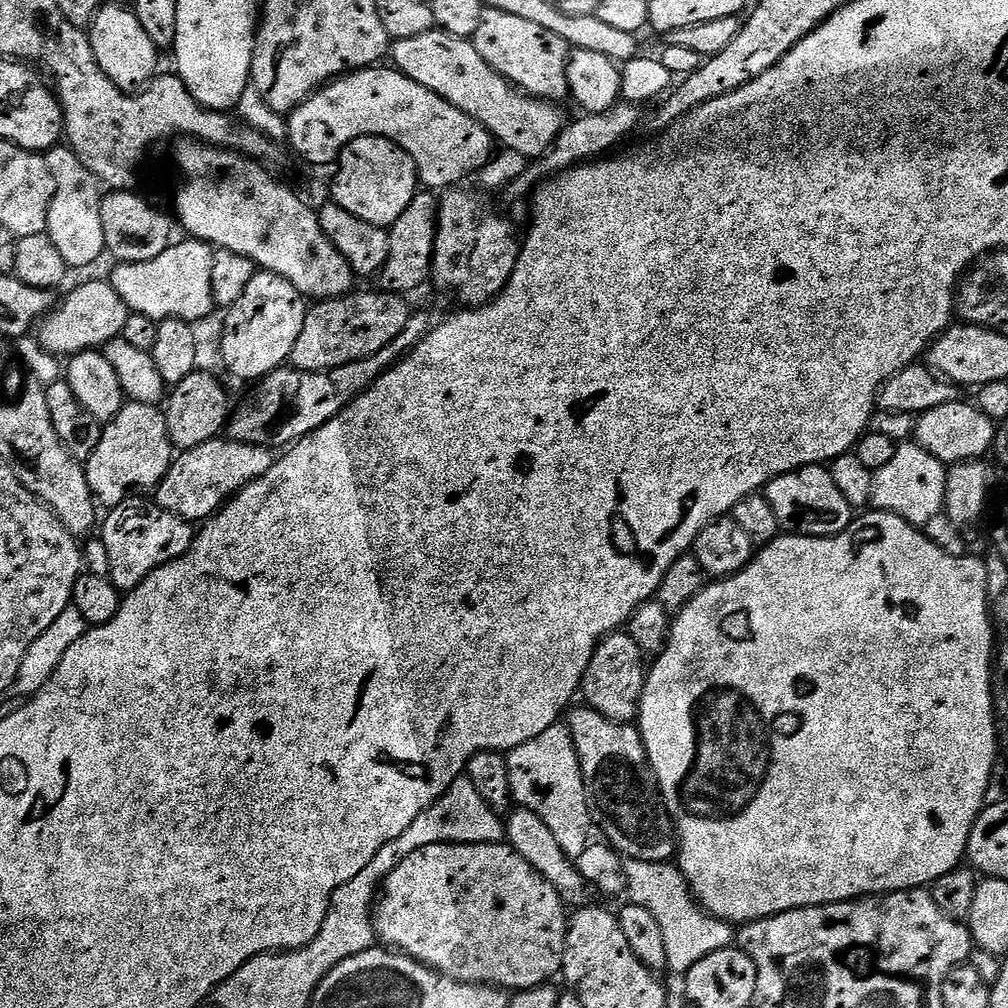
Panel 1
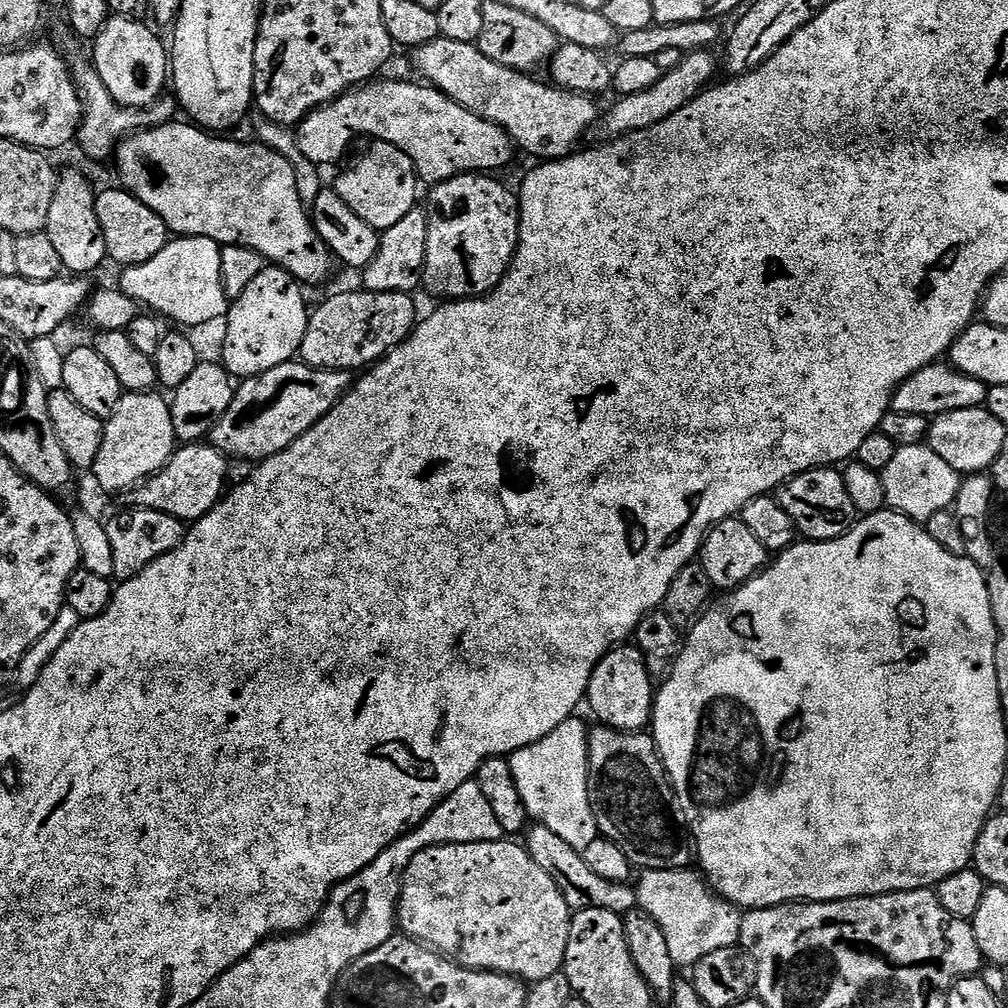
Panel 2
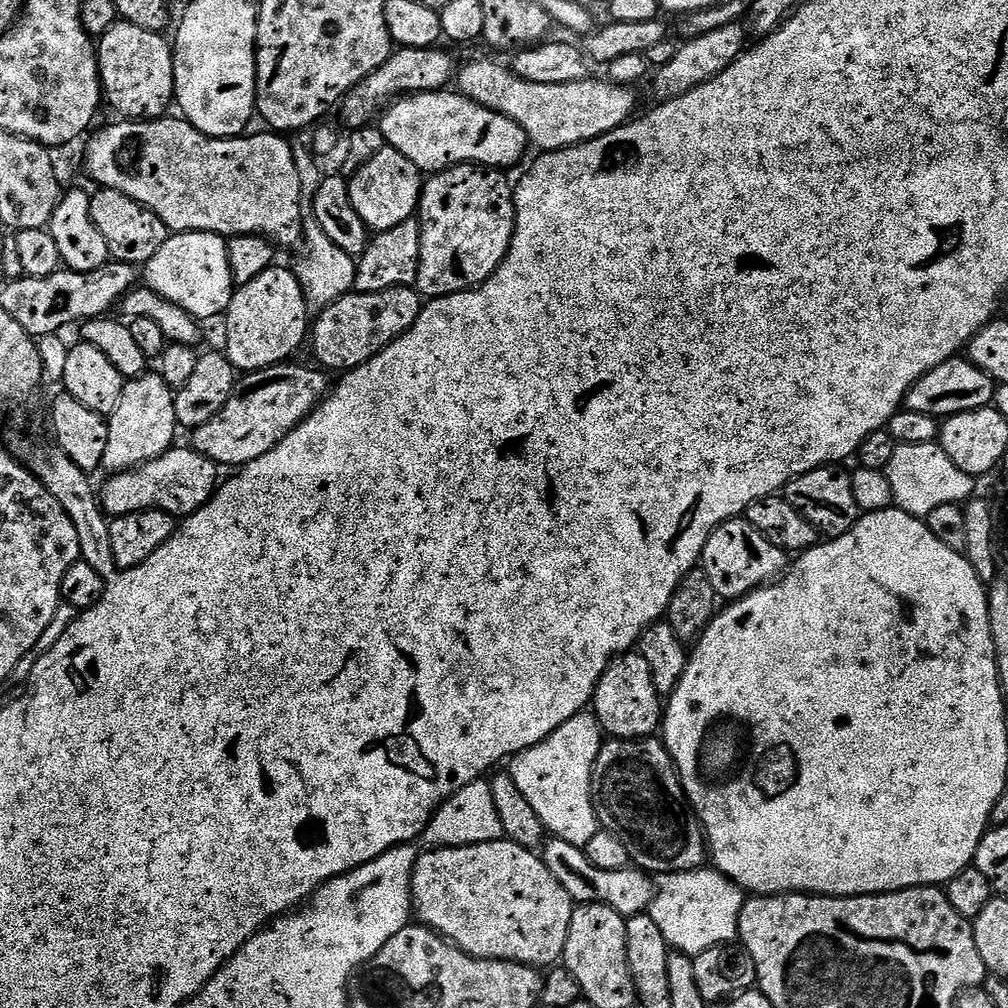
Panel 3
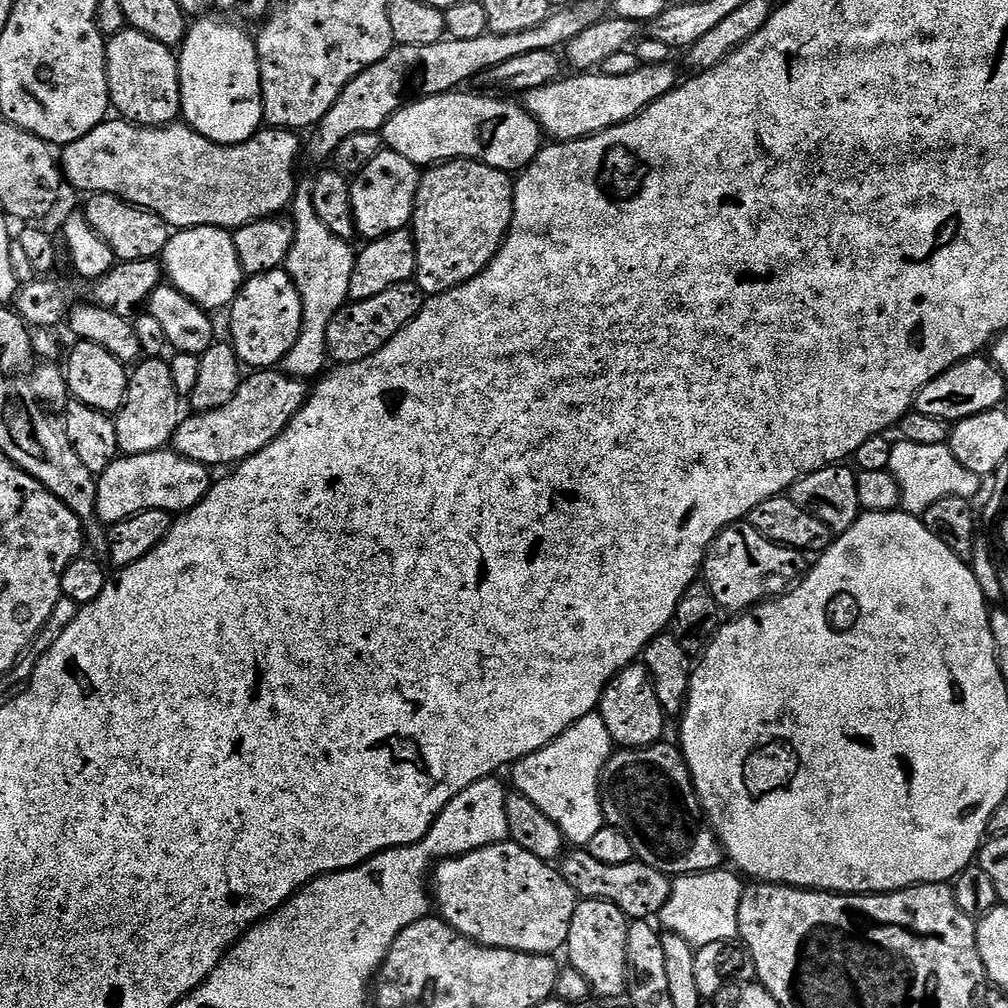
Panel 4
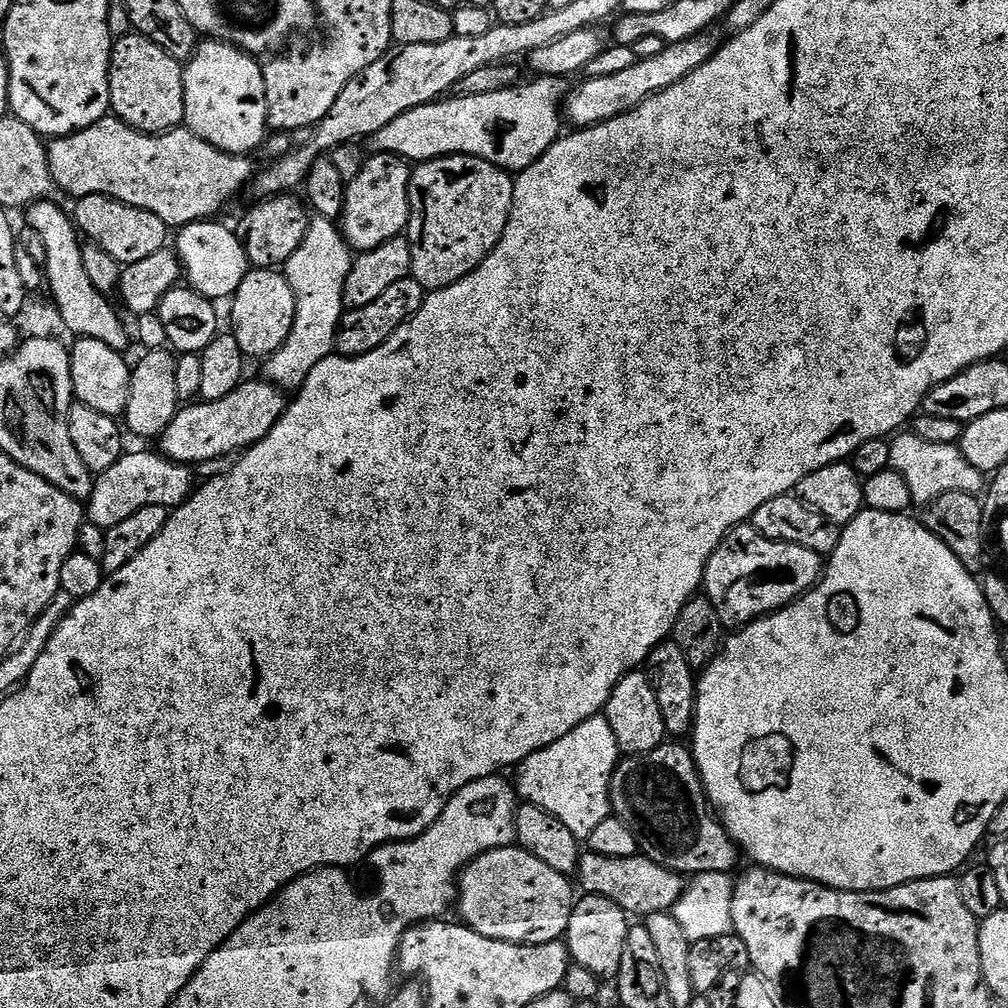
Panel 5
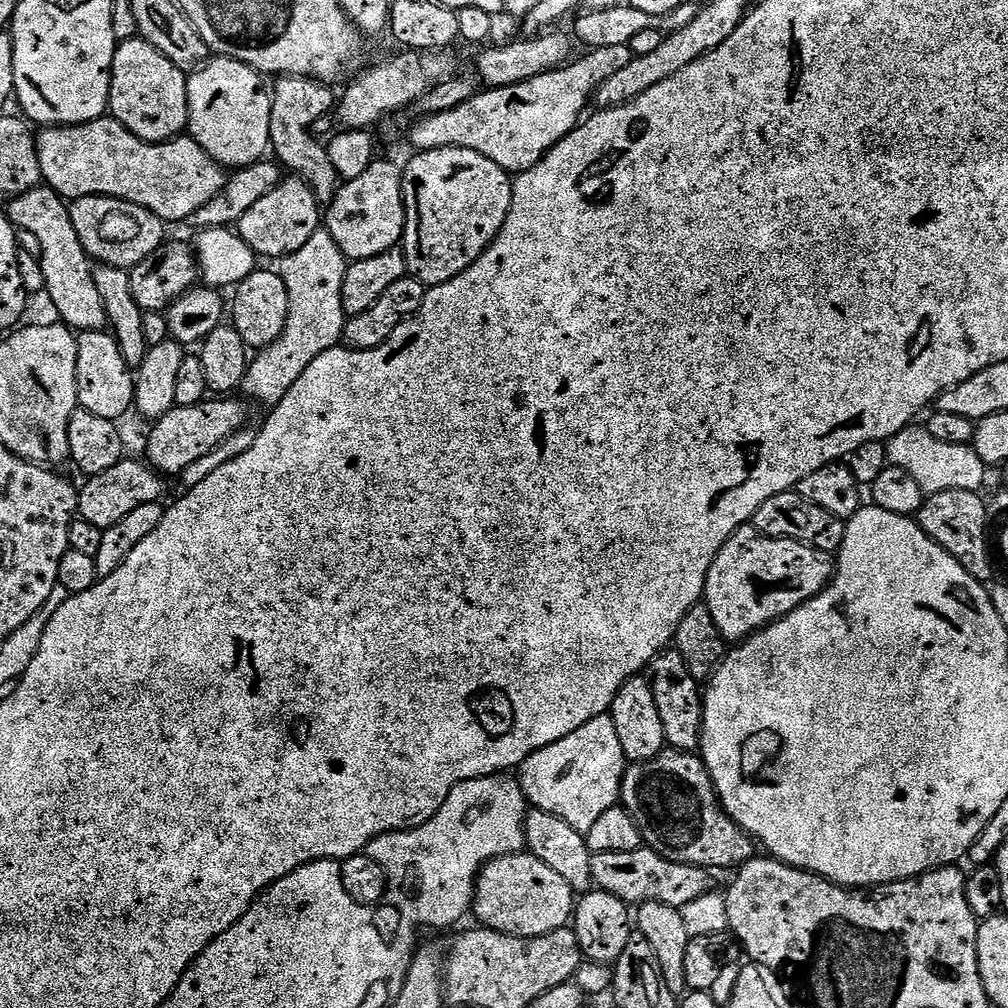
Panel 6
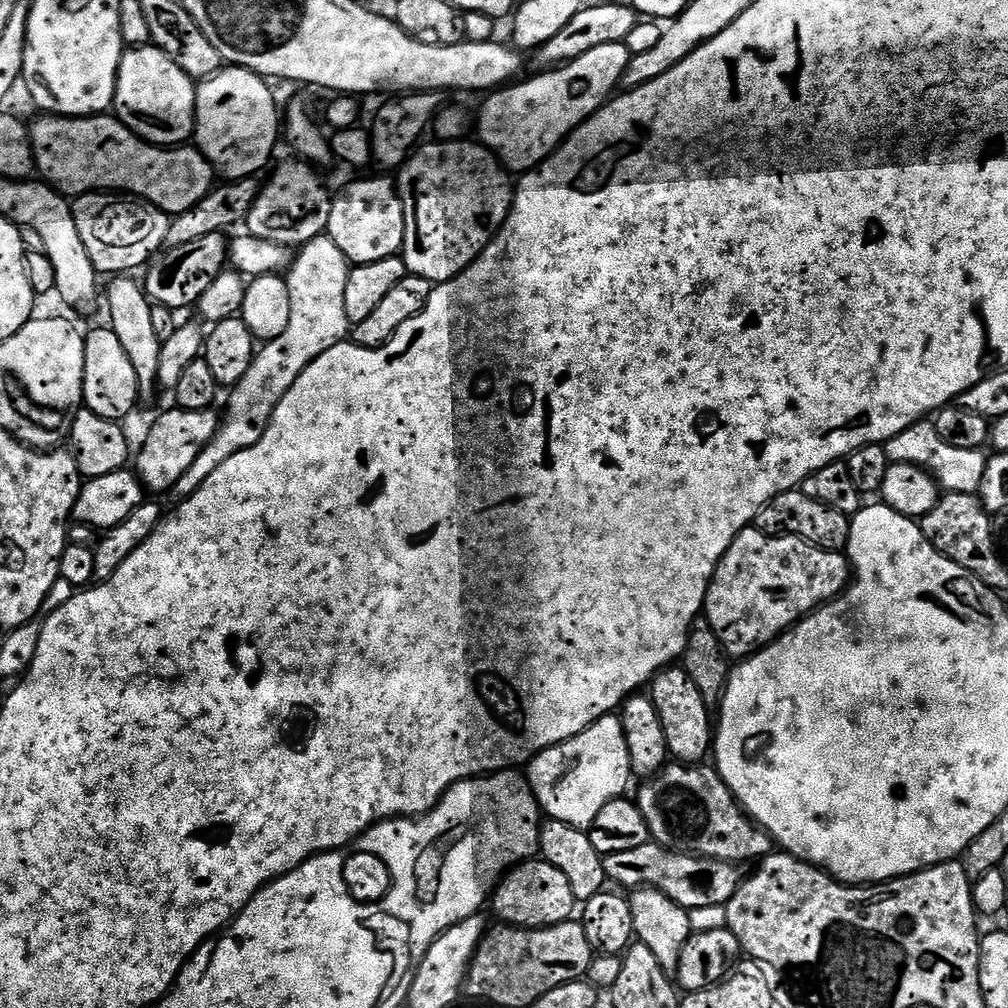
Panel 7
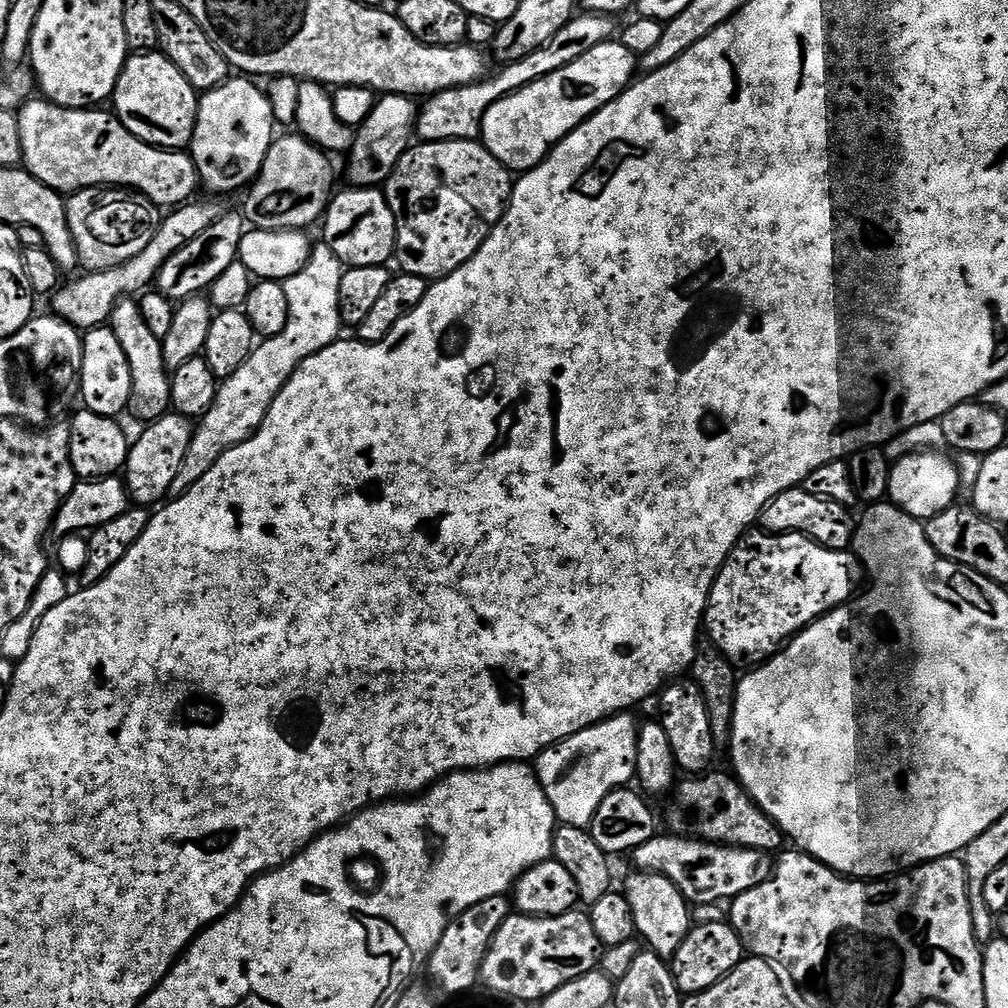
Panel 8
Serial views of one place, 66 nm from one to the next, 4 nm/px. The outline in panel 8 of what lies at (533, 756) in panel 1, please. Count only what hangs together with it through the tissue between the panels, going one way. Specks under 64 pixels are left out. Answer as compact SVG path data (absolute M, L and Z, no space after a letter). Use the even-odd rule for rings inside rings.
M632 714L610 716L607 720L574 734L560 741L553 748L540 753L534 760L534 771L546 798L550 798L550 806L554 806L554 814L561 825L587 829L591 825L598 806L602 806L602 798L616 788L622 788L633 783L636 775L636 734L638 720Z

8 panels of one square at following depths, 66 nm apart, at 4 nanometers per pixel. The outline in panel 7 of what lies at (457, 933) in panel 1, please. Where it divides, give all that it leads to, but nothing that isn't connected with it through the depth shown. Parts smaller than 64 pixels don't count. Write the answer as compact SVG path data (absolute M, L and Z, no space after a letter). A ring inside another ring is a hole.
M543 858L525 860L504 873L490 896L490 908L501 916L503 923L517 928L549 928L573 919L578 901L566 874Z

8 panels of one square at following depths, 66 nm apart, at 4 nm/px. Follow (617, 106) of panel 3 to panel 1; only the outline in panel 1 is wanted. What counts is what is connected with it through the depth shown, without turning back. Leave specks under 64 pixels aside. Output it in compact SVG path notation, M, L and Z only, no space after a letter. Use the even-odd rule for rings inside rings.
M439 30L418 34L418 38L402 38L390 48L390 60L414 82L434 90L450 106L458 106L462 114L470 114L489 134L493 141L518 154L535 158L546 154L562 134L566 117L559 103L527 96L525 92L508 83L478 54L471 40L463 40Z

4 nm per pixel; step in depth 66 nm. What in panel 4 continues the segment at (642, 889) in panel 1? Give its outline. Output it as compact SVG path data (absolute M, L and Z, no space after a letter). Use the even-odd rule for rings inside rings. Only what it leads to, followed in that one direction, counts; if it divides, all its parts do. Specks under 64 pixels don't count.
M724 871L675 877L671 881L672 889L666 898L666 906L662 906L658 917L663 931L678 934L678 938L686 938L686 942L690 942L695 949L710 946L710 942L736 940L740 934L738 906L746 884L735 871Z

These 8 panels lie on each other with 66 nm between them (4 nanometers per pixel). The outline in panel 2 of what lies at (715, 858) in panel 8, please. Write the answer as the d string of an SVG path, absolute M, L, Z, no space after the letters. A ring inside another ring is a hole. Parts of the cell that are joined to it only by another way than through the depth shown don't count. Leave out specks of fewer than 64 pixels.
M533 823L527 829L527 834L528 837L523 837L522 840L524 849L530 854L530 858L534 858L534 862L538 862L538 867L545 874L550 874L554 886L558 886L558 890L562 890L562 898L566 898L569 908L573 910L581 908L610 910L623 917L625 912L631 912L637 907L636 889L631 883L611 884L598 874L591 873L583 855L573 850L568 843L562 842L562 838L558 838L558 834L550 834L550 830L546 830L546 826Z

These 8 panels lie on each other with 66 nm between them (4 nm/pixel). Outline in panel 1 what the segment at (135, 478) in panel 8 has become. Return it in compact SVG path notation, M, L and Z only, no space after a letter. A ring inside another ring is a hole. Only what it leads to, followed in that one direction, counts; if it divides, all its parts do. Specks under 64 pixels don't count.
M413 311L406 322L406 330L402 330L390 346L382 346L378 354L370 354L370 358L330 368L327 372L307 372L291 366L276 369L253 387L256 389L252 397L237 412L235 409L231 413L226 425L227 435L239 444L253 444L273 450L287 449L346 410L346 406L350 406L350 402L357 400L367 388L374 386L376 379L386 374L386 370L414 351L418 342L422 342L433 327L433 321L428 321L426 313Z

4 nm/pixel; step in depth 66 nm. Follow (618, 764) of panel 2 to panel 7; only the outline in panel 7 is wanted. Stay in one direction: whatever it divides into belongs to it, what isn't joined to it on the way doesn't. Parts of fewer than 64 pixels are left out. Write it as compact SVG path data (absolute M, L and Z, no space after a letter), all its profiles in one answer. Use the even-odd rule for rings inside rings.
M669 762L656 773L643 781L638 795L642 816L646 818L649 837L663 848L690 852L694 856L705 856L711 860L721 860L727 864L744 865L746 860L759 862L765 856L772 855L774 841L766 829L760 827L736 801L736 796L728 788L715 767L707 763L681 764Z

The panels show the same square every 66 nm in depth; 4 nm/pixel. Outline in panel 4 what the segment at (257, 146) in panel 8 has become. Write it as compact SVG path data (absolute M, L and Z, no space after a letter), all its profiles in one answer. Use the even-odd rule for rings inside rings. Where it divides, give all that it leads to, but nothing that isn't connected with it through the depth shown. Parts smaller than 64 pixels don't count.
M200 18L191 25L178 49L180 61L180 111L183 123L198 134L219 144L241 144L260 131L264 124L262 86L260 85L260 56L256 52L253 33L220 20Z

